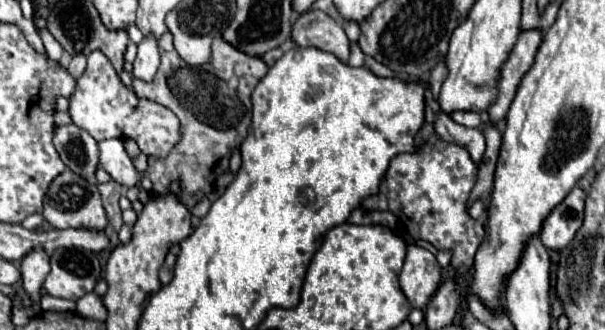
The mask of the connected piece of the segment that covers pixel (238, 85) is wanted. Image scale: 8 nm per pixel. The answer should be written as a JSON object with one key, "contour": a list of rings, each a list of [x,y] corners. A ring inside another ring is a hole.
{"contour":[[[164,33],[160,39],[160,57],[162,63],[154,81],[140,89],[140,97],[148,101],[156,101],[168,107],[180,119],[180,141],[174,145],[168,157],[148,157],[146,177],[154,185],[154,193],[162,195],[170,181],[180,179],[184,191],[180,199],[194,207],[210,189],[214,181],[228,169],[228,159],[234,147],[238,147],[252,123],[252,89],[260,83],[264,73],[268,73],[268,65],[260,57],[248,57],[240,53],[234,45],[228,45],[224,37],[216,37],[212,43],[212,61],[200,67],[186,65],[172,45],[172,33]]]}

